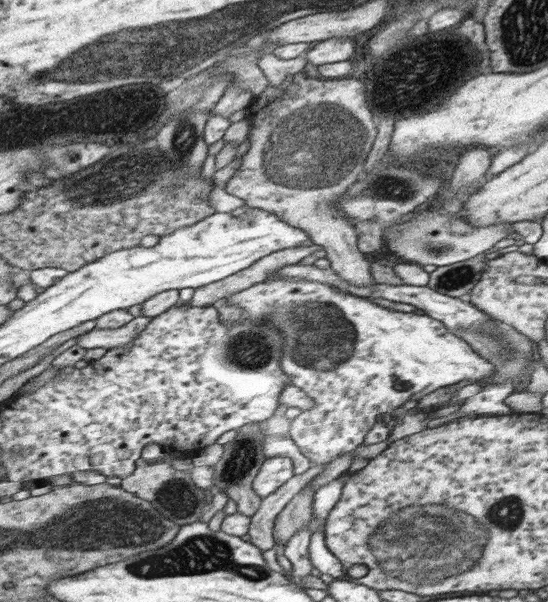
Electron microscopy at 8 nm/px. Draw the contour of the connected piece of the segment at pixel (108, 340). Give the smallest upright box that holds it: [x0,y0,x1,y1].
[79,315,153,350]

